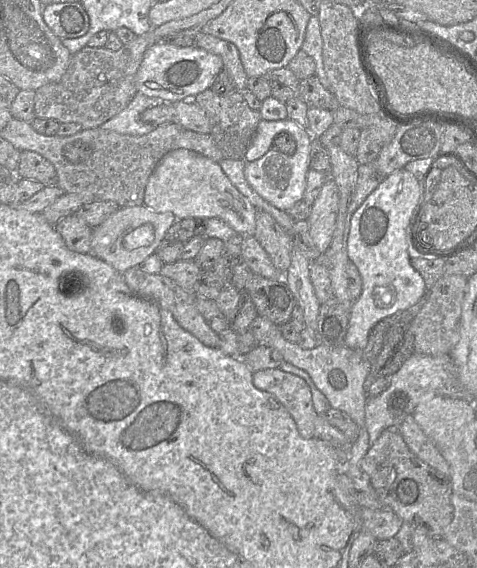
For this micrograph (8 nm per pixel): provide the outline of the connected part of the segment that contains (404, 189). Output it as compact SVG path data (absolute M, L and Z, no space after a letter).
M402 168L385 177L351 216L347 254L362 278L362 292L351 306L345 347L362 351L370 331L379 321L410 308L425 293L425 281L411 265L406 241L407 228L419 205L419 194L419 181Z

